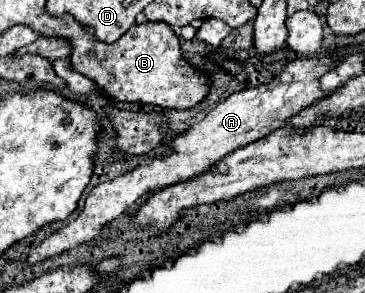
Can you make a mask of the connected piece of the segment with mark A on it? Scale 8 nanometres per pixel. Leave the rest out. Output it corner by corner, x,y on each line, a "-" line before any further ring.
300,58
300,60
286,64
286,70
282,74
278,74
272,84
262,84
262,86
248,88
248,90
228,96
228,100
220,102
202,122
198,122
196,126
178,134
168,146
170,154
160,154
160,156
140,164
138,168
126,172
124,176
102,182
96,188
92,188
78,218
72,220
70,224
66,224
64,228
60,228
58,232
54,232
52,236
48,236
42,244
38,244
28,254
26,264
32,266
36,262
42,262
46,258
58,256
62,252
78,248
80,244
90,242
94,236
100,234
100,230
108,222
112,222
114,218
124,214
144,194
154,192
154,190
164,190
176,182
186,182
186,180
198,178
200,174
212,170
212,166
222,162
234,150
238,150
238,148
270,134
272,130
284,126
288,116
294,116
304,106
310,106
312,102
326,96
326,92
320,90
318,78
324,72
328,72
338,60
340,58

